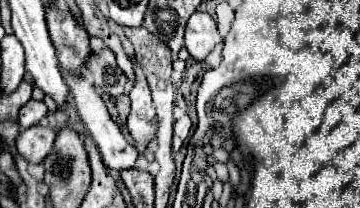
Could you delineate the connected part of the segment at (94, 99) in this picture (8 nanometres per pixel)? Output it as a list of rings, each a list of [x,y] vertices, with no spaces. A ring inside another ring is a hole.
[[[63,72],[63,78],[71,86],[71,90],[73,90],[77,112],[79,112],[79,116],[81,116],[81,120],[83,120],[89,136],[95,140],[95,144],[97,144],[97,148],[101,152],[103,164],[109,170],[117,170],[117,172],[133,168],[139,152],[137,152],[137,148],[131,142],[127,142],[127,138],[123,136],[121,128],[111,120],[111,116],[109,116],[109,112],[107,112],[107,108],[105,108],[105,104],[101,100],[101,96],[95,92],[95,88],[91,86],[91,82],[87,78],[83,78],[83,76],[71,76],[71,74],[65,74],[65,72]]]

